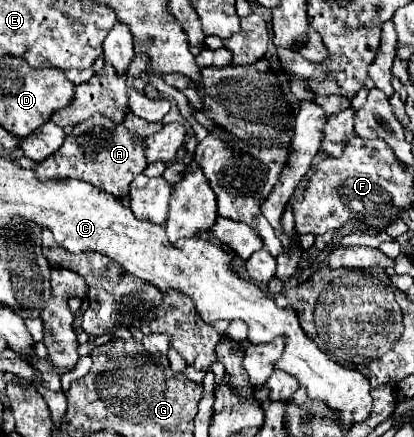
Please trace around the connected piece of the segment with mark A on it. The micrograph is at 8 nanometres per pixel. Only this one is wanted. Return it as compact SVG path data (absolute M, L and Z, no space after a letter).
M93 117L87 119L83 123L79 123L65 139L65 143L59 147L59 151L55 151L53 155L49 155L47 159L39 161L35 167L35 173L39 175L39 179L49 181L49 179L81 179L81 181L89 181L91 185L95 185L97 189L111 193L115 197L127 197L129 185L131 181L143 173L147 169L147 159L143 153L143 139L135 133L129 133L123 125L115 125L105 117Z

